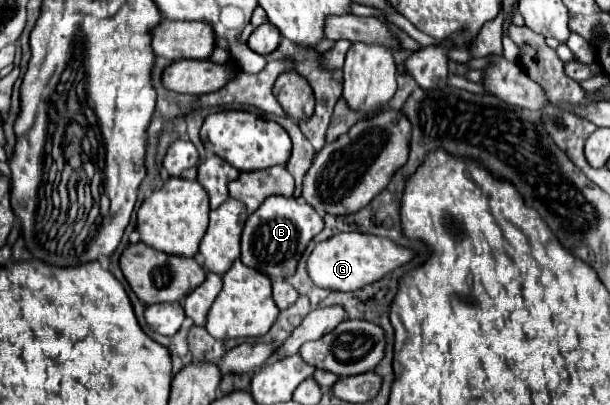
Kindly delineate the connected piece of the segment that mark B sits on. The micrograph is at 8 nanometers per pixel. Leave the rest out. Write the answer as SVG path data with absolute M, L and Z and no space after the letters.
M271 195L261 207L247 217L247 223L241 233L241 261L253 269L259 269L265 275L283 279L295 273L297 261L307 247L307 243L323 229L323 219L319 213L293 197Z

